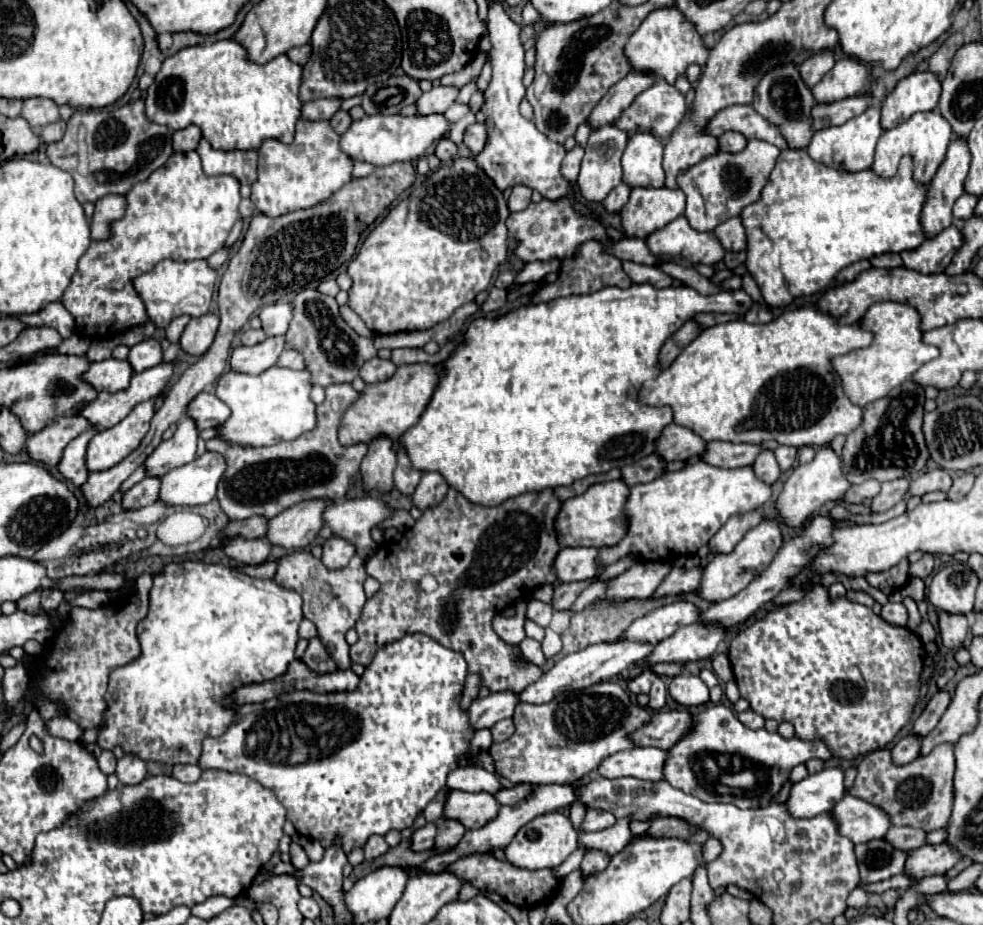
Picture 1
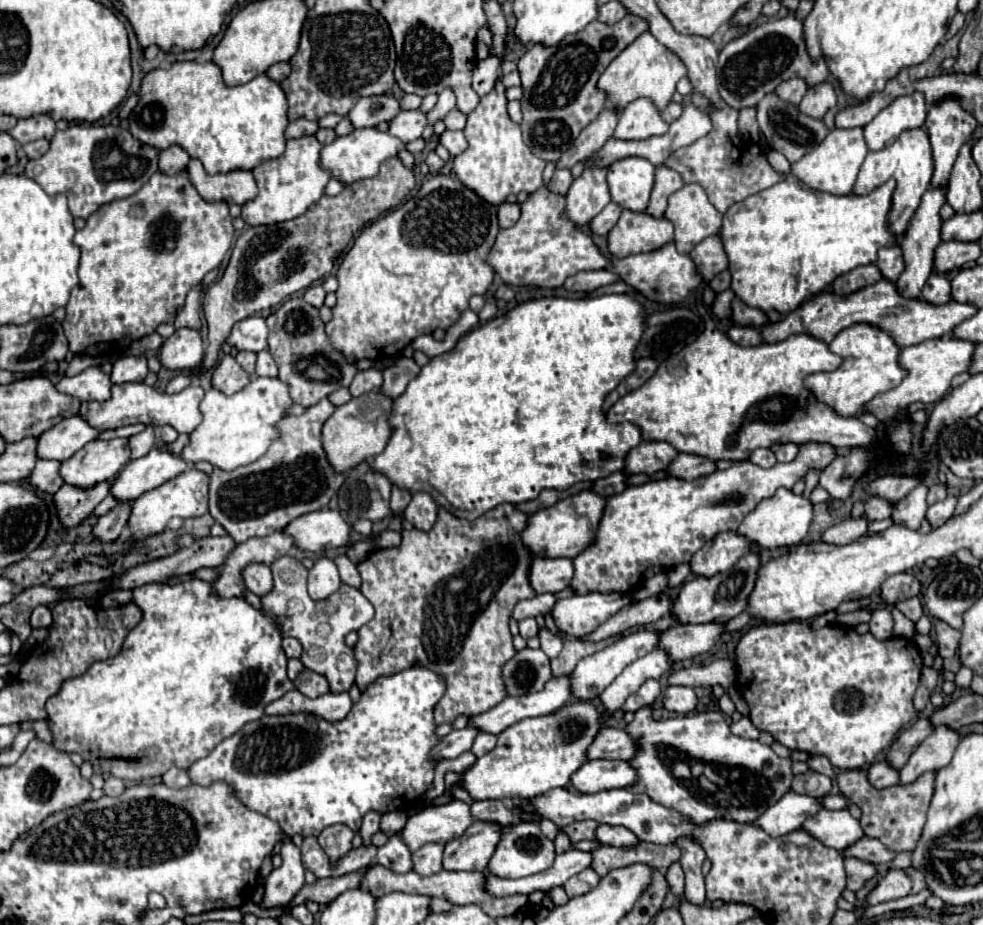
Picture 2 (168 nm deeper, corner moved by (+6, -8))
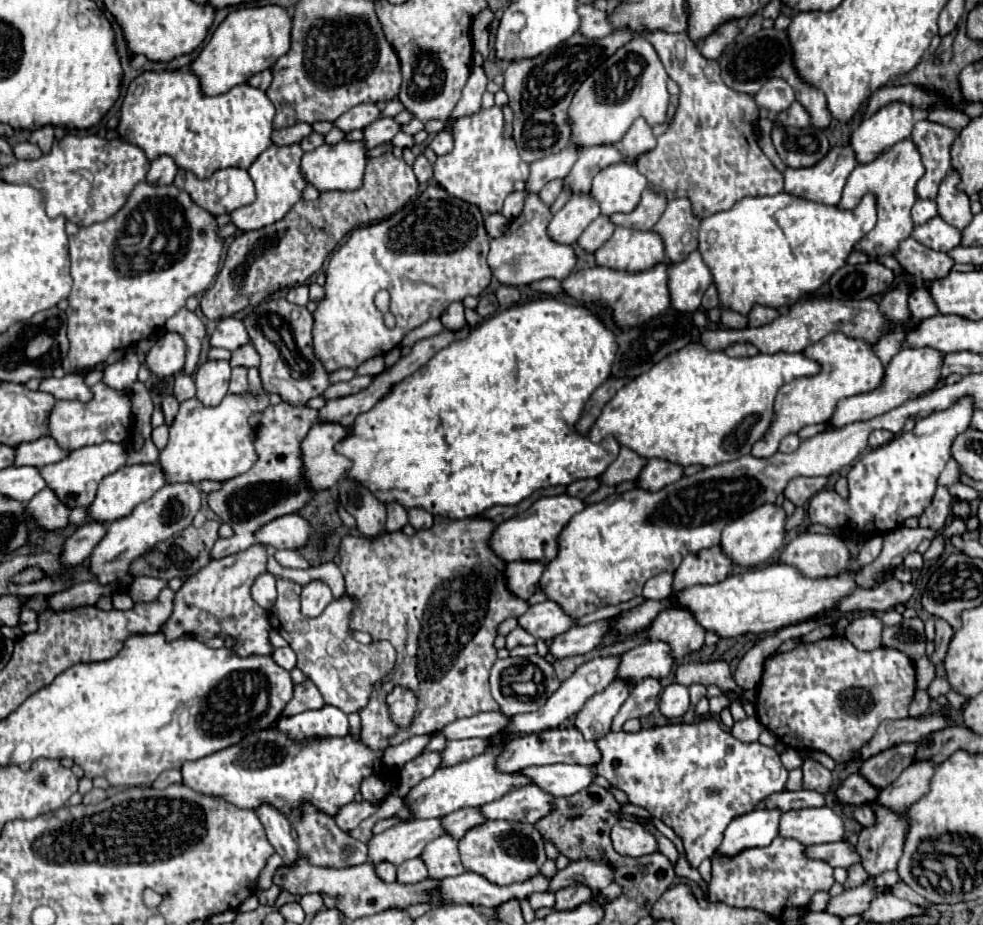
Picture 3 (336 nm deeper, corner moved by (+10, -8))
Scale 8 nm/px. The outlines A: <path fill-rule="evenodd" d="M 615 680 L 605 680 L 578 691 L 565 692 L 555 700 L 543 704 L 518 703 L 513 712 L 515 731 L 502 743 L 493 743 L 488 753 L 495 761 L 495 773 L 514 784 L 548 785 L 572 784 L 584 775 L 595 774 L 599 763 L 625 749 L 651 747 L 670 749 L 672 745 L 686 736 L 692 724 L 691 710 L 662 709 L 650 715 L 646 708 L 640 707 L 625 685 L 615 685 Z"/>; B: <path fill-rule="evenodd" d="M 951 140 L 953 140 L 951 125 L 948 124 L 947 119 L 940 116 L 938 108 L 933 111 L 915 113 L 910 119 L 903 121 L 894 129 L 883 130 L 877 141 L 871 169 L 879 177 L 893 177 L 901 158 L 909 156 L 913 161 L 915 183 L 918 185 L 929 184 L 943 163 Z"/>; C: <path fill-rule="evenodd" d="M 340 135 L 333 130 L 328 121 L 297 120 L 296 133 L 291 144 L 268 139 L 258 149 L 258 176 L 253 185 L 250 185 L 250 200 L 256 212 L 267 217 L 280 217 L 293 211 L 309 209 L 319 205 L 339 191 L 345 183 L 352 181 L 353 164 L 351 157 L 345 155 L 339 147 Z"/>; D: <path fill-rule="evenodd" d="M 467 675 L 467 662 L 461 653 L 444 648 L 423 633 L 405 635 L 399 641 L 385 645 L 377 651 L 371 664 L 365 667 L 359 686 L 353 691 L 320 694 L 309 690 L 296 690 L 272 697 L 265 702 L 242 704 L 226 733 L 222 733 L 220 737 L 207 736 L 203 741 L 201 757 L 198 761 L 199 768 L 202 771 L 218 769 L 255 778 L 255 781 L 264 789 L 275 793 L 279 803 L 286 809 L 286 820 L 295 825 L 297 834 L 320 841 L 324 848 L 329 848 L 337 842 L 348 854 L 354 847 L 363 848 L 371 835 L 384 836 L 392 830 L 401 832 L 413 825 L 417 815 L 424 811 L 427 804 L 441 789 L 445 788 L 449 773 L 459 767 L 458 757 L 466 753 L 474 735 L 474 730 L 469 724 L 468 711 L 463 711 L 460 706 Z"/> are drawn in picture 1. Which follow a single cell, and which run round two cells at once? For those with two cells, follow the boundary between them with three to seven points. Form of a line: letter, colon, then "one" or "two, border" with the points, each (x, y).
A: two, border (650, 715), (627, 736), (636, 745)
B: one
C: one
D: one

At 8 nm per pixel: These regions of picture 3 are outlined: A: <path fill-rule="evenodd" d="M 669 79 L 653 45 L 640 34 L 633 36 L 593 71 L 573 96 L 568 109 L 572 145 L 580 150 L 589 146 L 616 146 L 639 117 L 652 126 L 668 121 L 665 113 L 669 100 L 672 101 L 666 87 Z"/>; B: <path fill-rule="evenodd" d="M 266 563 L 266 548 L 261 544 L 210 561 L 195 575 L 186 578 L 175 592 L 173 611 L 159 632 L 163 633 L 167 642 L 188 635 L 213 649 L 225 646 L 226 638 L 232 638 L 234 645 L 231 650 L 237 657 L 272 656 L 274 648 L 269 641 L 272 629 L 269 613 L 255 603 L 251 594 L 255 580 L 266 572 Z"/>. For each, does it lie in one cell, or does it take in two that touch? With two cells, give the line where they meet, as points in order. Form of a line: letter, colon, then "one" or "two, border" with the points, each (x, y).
A: one
B: one

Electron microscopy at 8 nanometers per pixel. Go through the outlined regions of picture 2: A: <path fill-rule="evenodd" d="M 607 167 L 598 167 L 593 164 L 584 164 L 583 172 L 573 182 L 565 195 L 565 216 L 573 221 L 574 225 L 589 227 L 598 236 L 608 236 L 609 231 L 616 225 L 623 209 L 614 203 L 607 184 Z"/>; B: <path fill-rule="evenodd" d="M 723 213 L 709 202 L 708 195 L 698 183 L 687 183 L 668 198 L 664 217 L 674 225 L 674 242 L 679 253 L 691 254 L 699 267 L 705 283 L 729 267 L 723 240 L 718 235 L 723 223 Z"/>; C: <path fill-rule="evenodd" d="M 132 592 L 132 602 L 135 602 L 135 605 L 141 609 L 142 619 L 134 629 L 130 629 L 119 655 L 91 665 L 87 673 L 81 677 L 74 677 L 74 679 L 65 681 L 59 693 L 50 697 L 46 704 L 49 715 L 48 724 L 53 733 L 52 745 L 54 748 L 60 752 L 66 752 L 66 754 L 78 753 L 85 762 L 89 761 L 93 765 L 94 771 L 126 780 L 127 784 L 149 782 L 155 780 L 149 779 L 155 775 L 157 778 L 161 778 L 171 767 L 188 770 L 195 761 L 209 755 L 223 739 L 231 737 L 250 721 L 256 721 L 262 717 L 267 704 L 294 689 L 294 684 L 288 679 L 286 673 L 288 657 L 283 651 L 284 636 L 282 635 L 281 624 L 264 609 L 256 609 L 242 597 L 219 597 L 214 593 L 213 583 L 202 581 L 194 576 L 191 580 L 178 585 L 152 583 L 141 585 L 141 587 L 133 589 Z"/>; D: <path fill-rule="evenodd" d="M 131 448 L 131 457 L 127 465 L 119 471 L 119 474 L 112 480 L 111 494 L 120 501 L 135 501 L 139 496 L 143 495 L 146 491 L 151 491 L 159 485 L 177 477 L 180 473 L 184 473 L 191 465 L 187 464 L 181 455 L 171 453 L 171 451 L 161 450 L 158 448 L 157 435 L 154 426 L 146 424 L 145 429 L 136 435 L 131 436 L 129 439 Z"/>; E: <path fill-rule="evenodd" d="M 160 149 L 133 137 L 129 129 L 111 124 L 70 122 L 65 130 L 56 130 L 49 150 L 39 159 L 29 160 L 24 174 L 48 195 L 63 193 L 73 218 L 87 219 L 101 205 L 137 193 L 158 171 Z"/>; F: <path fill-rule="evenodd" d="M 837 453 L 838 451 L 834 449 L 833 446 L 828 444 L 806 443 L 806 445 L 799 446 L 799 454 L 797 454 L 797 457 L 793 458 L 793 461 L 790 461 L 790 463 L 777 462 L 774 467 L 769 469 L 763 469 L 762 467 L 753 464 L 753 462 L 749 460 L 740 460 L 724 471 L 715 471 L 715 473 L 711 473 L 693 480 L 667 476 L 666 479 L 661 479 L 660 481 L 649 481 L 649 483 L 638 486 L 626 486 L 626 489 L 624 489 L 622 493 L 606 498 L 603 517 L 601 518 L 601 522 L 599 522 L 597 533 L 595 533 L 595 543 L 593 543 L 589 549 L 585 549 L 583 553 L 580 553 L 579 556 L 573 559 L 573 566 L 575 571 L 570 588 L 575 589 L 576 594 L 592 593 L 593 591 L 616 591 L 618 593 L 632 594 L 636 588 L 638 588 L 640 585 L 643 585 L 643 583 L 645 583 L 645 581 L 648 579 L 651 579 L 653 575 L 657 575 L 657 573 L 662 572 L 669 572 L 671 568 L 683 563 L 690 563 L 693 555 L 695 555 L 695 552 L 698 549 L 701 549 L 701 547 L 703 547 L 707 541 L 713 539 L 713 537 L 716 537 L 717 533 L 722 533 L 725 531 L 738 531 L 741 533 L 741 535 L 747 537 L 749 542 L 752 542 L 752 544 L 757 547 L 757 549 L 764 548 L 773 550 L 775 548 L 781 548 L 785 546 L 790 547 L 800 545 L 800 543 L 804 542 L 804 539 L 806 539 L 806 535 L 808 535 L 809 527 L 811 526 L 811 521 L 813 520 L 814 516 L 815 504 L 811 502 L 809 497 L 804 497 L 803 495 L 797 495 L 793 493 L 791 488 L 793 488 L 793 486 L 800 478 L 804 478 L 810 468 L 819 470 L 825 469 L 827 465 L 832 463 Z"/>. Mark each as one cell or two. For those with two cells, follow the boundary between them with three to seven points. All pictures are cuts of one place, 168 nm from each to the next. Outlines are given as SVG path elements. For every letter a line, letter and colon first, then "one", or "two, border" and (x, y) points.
A: two, border (612, 200), (590, 221), (589, 226)
B: two, border (717, 234), (712, 234), (701, 240), (690, 253)
C: one
D: two, border (156, 445), (145, 454), (130, 460)
E: one
F: two, border (790, 489), (780, 487), (771, 496), (765, 498), (740, 523), (738, 530)

